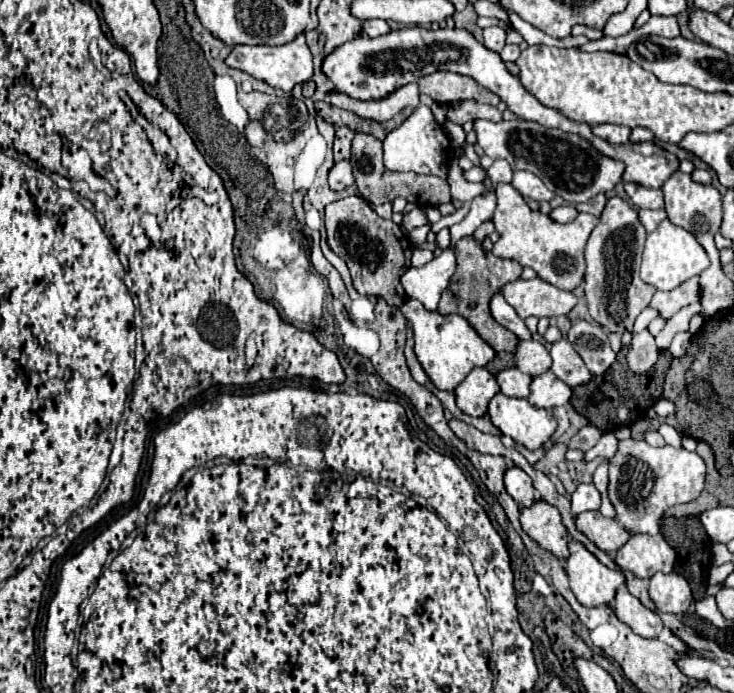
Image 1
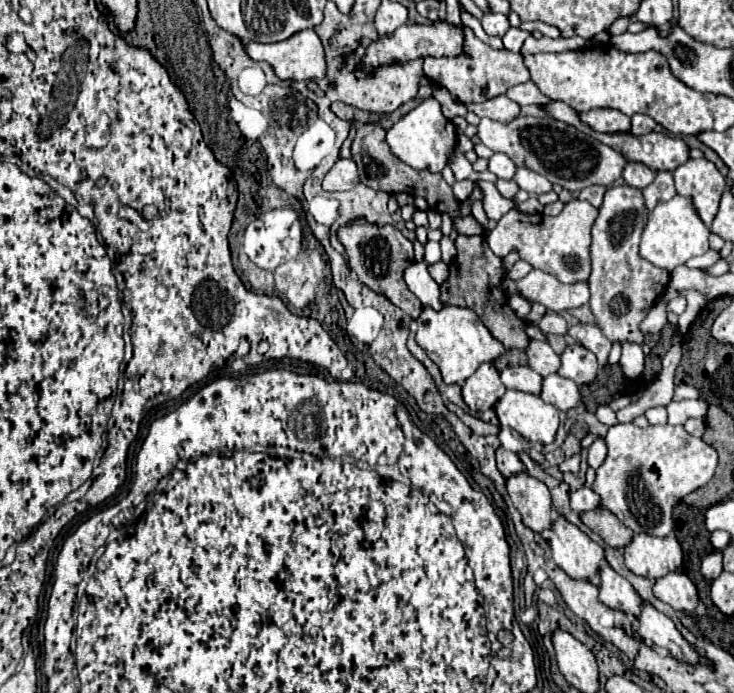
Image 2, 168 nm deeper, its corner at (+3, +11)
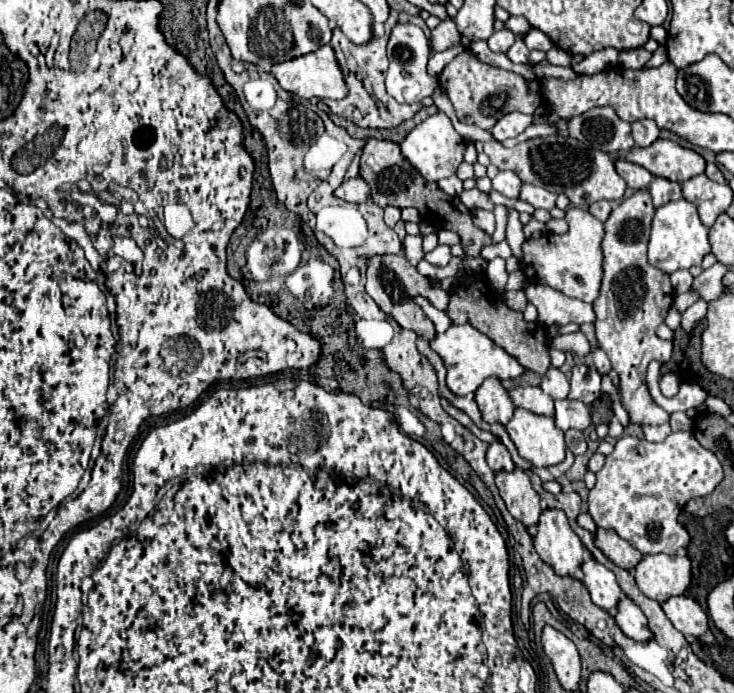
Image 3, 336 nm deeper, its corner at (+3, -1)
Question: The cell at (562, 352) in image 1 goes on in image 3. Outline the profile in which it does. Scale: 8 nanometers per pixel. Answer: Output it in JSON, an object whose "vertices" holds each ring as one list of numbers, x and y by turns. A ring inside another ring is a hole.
{"vertices":[[576,366,570,384,572,384,572,390,568,396,570,400,592,404,600,396,600,374,596,372,596,368]]}

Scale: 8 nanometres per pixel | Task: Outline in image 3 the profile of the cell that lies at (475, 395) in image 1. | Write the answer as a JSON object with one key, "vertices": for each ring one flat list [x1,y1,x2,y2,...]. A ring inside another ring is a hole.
{"vertices":[[490,378,484,380,484,384,478,388,476,392,476,402,478,408,484,416,486,422,498,422,498,424,506,424,512,414,514,414,514,404,510,394,504,390,504,386,500,384,500,380]]}

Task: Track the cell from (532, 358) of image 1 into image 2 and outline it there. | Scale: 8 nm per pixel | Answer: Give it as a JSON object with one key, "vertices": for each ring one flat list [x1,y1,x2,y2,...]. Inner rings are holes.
{"vertices":[[530,340,526,356,528,356,528,366,536,370,540,376,548,376,550,372,558,370,558,354,550,348,548,342]]}

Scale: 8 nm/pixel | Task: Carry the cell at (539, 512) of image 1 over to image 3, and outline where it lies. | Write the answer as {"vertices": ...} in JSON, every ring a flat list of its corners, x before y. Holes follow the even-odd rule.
{"vertices":[[514,468,512,472,500,470,496,472,494,482,500,490,502,500,506,502,508,512,524,526,536,526,542,508,540,496,532,488,528,474,522,468]]}

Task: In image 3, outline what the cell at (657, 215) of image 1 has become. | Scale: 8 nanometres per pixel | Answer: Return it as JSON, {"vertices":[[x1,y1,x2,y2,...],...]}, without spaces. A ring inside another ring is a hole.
{"vertices":[[654,178,652,184,648,186,650,194,652,194,652,202,654,206,662,206,670,200,680,200,682,198,682,188,678,182,672,182,672,180,666,180,666,178]]}

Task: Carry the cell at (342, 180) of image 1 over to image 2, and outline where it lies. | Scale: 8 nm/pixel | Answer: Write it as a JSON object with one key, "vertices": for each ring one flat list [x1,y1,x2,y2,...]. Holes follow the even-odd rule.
{"vertices":[[338,158,336,164,324,176,322,188,328,192,334,192,334,190,350,190,356,184,358,184,356,164,350,158]]}

